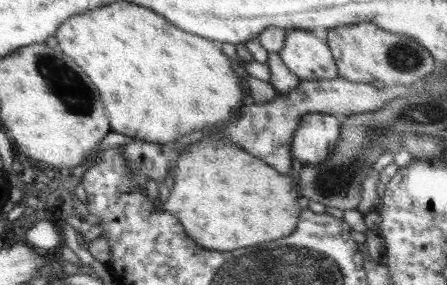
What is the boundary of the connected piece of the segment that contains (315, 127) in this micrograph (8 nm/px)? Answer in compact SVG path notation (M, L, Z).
M306 113L301 118L298 129L294 131L290 157L298 159L302 165L322 162L334 150L338 138L342 118L328 113Z

